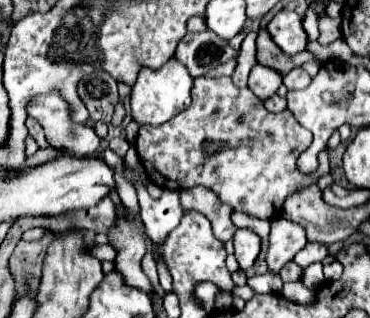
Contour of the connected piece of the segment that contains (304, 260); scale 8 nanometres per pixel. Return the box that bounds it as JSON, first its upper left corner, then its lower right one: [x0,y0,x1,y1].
[293,242,327,268]

